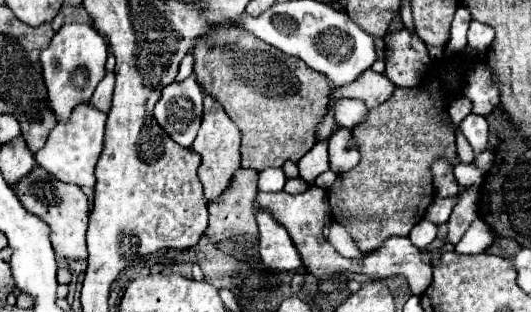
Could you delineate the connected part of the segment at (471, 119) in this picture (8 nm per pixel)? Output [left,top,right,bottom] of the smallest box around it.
[443,113,489,153]

